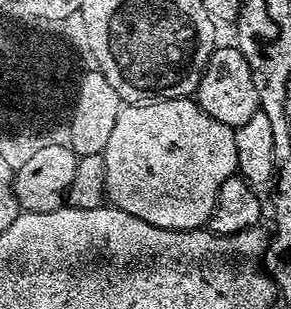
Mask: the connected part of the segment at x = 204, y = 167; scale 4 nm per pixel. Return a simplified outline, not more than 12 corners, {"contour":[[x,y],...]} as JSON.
{"contour":[[192,97],[122,105],[108,201],[202,229],[238,173]]}

